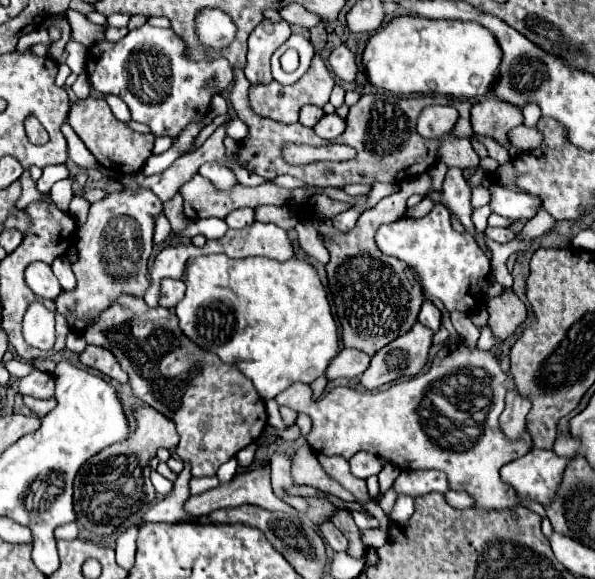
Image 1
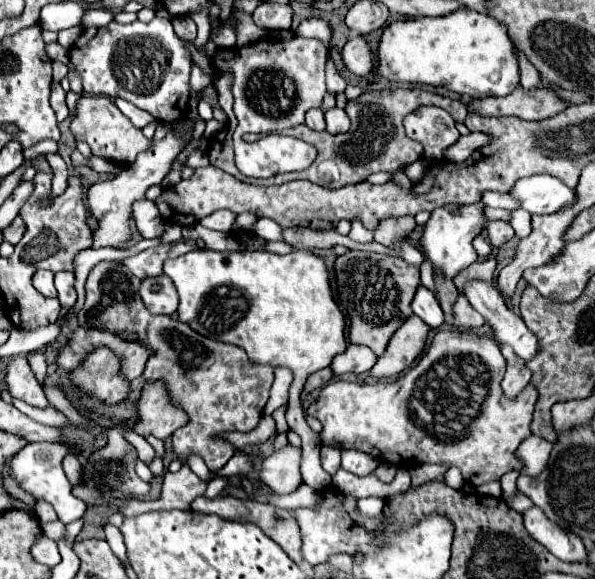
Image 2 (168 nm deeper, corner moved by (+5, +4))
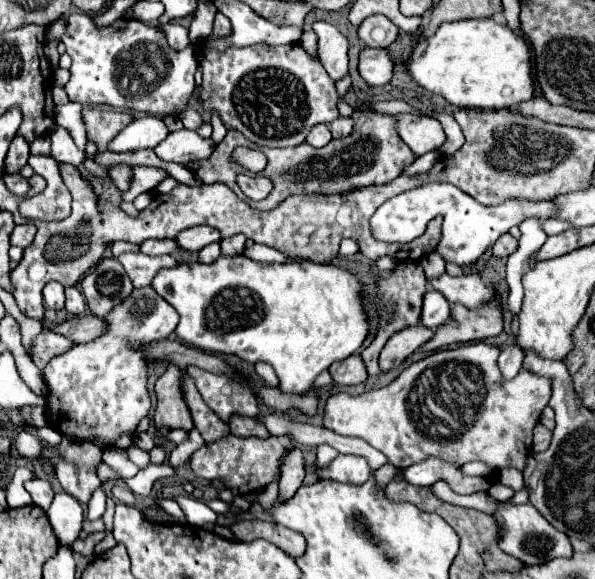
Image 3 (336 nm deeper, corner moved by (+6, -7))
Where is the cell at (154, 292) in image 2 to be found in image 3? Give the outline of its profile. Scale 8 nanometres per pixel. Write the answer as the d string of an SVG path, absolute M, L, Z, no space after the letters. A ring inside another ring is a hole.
M151 286L135 288L129 298L125 298L121 304L117 304L105 318L107 332L99 336L93 342L87 344L73 344L67 352L55 356L49 360L49 364L43 370L43 378L47 384L47 416L53 430L61 432L67 438L79 440L79 442L91 442L105 450L111 446L119 436L135 436L137 424L143 416L151 410L151 396L147 390L147 356L145 346L151 342L169 338L169 334L175 330L179 316L171 304L161 300L157 292L153 292Z

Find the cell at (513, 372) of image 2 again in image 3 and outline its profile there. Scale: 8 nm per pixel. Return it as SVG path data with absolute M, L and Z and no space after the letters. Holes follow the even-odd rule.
M505 346L497 358L497 364L501 368L501 374L505 380L511 380L511 376L517 376L517 372L523 366L523 350L515 346Z

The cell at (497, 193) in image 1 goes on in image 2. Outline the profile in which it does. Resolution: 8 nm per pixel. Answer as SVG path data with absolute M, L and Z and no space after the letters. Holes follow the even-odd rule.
M532 175L518 179L510 195L528 213L548 215L574 201L574 191L550 175Z

